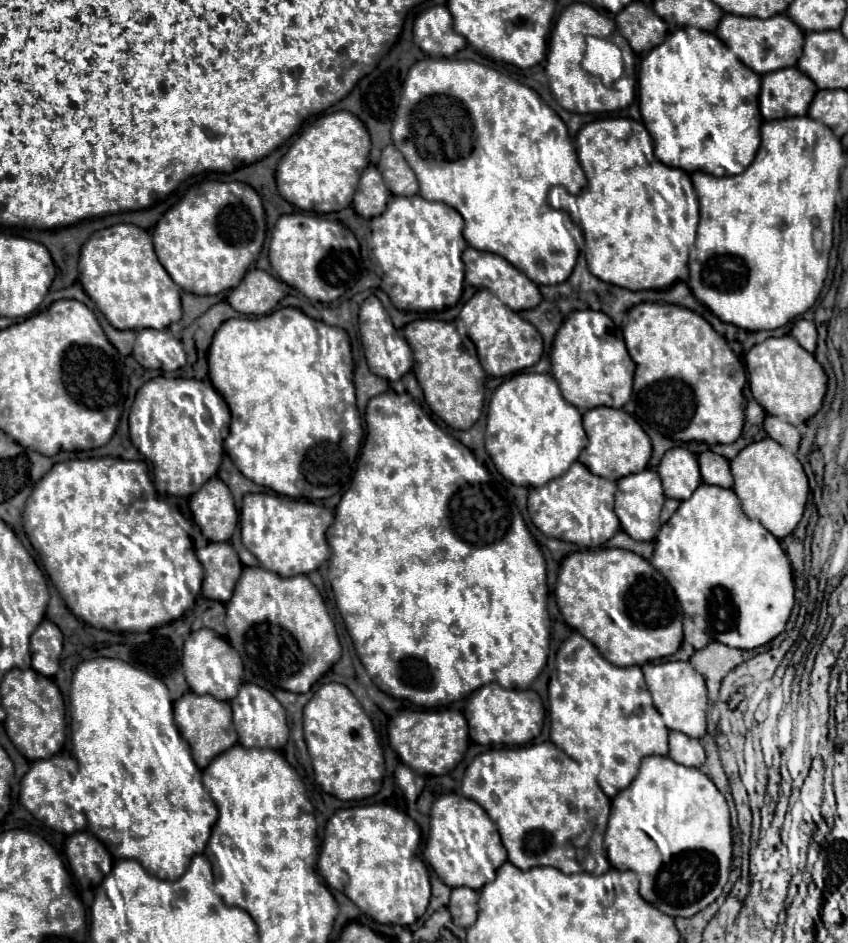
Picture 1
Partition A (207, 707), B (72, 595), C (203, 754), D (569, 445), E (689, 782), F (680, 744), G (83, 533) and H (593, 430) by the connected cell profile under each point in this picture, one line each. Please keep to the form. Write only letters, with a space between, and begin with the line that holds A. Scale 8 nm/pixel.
A C
B G
D
E
F
H

